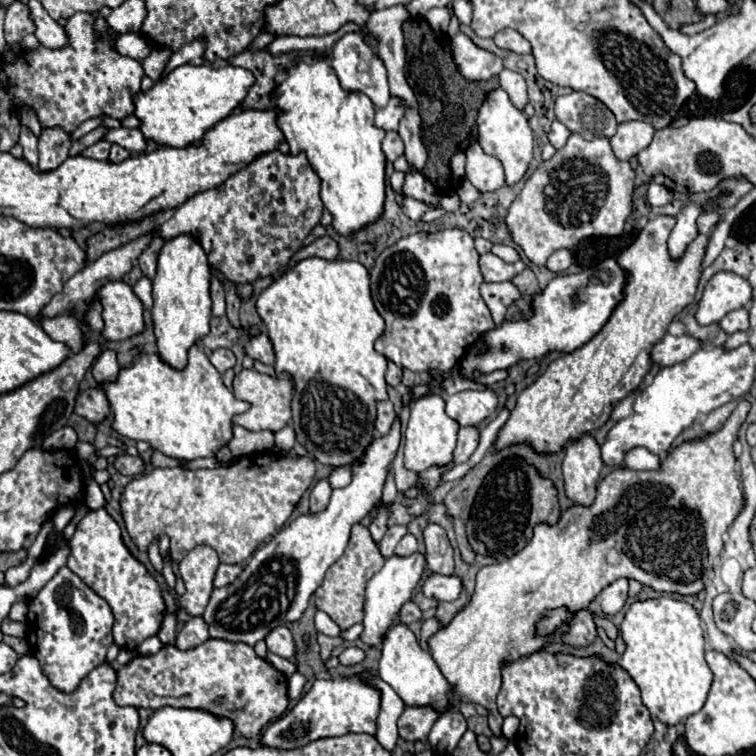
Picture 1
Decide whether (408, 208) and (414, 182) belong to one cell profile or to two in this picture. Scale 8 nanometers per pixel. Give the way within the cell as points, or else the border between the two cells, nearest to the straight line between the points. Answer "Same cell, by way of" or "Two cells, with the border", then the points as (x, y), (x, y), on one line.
Two cells, with the border (404, 197), (414, 198), (415, 200), (426, 202), (427, 204), (439, 202)

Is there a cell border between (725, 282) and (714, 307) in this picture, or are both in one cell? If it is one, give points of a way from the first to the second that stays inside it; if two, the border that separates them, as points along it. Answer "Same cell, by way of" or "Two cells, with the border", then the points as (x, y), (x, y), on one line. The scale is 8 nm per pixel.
Same cell, by way of (724, 294)

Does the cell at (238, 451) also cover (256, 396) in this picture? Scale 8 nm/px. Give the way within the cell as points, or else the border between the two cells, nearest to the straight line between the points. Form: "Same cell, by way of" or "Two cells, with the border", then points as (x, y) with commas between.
Two cells, with the border (232, 425), (242, 426), (243, 428), (250, 430), (251, 432), (260, 432), (268, 430), (274, 433)

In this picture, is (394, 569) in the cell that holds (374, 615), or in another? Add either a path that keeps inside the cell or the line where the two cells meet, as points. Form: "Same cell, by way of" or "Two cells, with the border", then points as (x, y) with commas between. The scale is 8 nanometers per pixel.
Same cell, by way of (382, 601), (388, 575)

